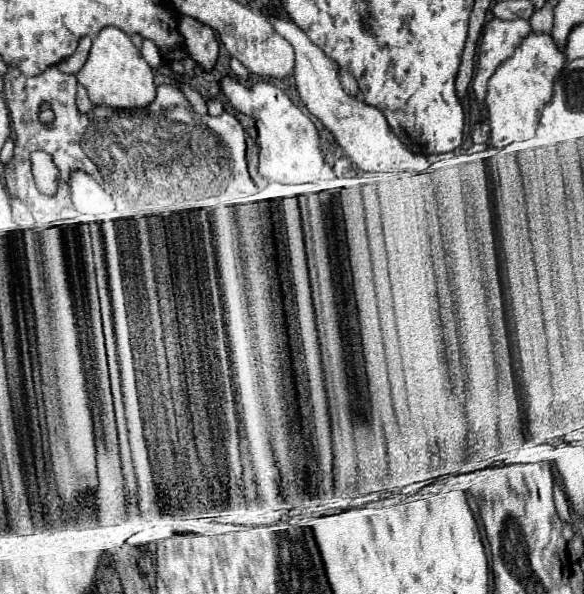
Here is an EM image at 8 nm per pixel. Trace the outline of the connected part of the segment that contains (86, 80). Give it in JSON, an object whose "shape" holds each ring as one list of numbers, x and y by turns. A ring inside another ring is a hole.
{"shape":[[105,27,91,45,89,57,83,69,77,73,93,105,107,105,113,109,137,109,147,107,155,99,154,71,141,57,141,51,133,41,117,27]]}

